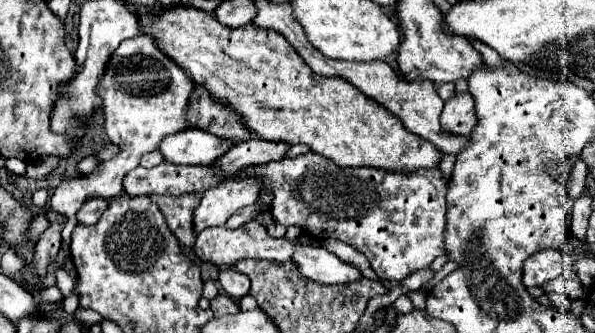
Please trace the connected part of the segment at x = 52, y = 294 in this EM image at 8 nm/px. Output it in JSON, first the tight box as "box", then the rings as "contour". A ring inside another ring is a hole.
{"box":[27,285,63,303],"contour":[[[27,285],[27,289],[33,293],[35,301],[47,301],[47,303],[59,303],[59,301],[63,301],[63,293],[57,287],[47,287],[43,291],[33,291],[33,287]]]}

